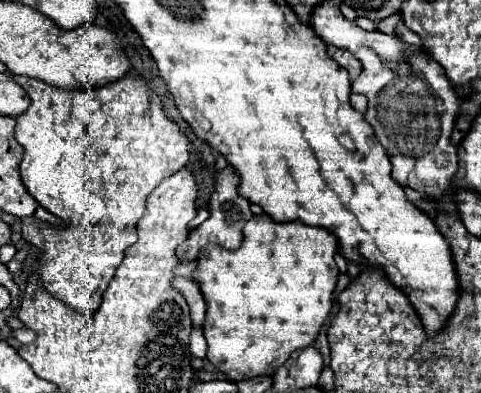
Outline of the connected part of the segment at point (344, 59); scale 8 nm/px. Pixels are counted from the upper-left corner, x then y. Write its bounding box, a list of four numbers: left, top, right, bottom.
[326,44,362,80]

